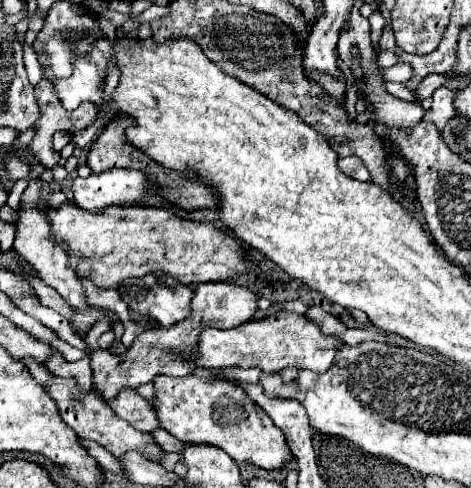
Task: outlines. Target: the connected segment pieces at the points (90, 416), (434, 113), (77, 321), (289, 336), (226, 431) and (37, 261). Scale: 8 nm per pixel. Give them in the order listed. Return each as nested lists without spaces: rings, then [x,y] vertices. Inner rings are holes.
[[[53,376],[47,380],[47,384],[43,384],[43,388],[47,390],[47,394],[57,402],[57,408],[61,412],[61,418],[75,430],[75,434],[79,438],[87,438],[87,440],[95,440],[101,446],[105,446],[113,456],[121,456],[123,452],[135,448],[139,452],[143,452],[147,458],[159,462],[161,450],[155,446],[151,434],[141,434],[139,430],[131,428],[129,422],[123,422],[113,410],[111,406],[107,406],[107,402],[103,402],[103,398],[95,398],[95,394],[91,394],[91,388],[81,390],[81,386],[77,384],[77,380],[71,378],[63,378],[63,376]]]
[[[441,86],[441,90],[433,92],[433,106],[431,110],[423,116],[423,122],[431,122],[439,128],[439,132],[445,128],[445,124],[455,116],[455,108],[453,108],[453,90]]]
[[[89,308],[89,310],[83,312],[83,314],[77,312],[75,318],[73,318],[73,322],[71,322],[71,326],[73,326],[75,334],[85,336],[85,334],[91,330],[91,326],[93,326],[101,316],[107,316],[107,312],[105,312],[105,310],[99,310],[99,308]]]
[[[277,312],[269,318],[263,320],[251,320],[241,326],[235,326],[231,330],[217,330],[217,328],[207,328],[199,336],[199,358],[197,366],[201,368],[261,368],[263,372],[277,372],[283,366],[299,366],[311,372],[325,372],[335,364],[335,354],[343,346],[343,342],[337,336],[323,334],[321,326],[307,320],[303,314],[293,314],[293,312]]]
[[[159,374],[159,378],[153,378],[153,386],[153,410],[159,418],[159,426],[173,434],[177,440],[215,444],[223,448],[233,460],[253,462],[255,466],[261,466],[265,470],[281,468],[285,460],[291,458],[283,432],[271,422],[265,410],[261,410],[243,392],[239,384],[197,374],[185,378]]]
[[[37,174],[27,178],[27,188],[21,194],[21,202],[19,202],[19,210],[23,210],[23,214],[19,214],[19,234],[15,234],[15,252],[19,252],[29,264],[33,264],[39,270],[41,280],[55,288],[73,310],[87,310],[89,302],[85,296],[85,290],[81,286],[81,280],[77,278],[75,270],[71,270],[71,264],[67,262],[67,250],[63,250],[63,246],[59,246],[59,242],[51,242],[51,226],[47,226],[47,218],[43,218],[43,202],[41,202],[41,190],[43,190],[43,182],[41,178],[37,178]]]

